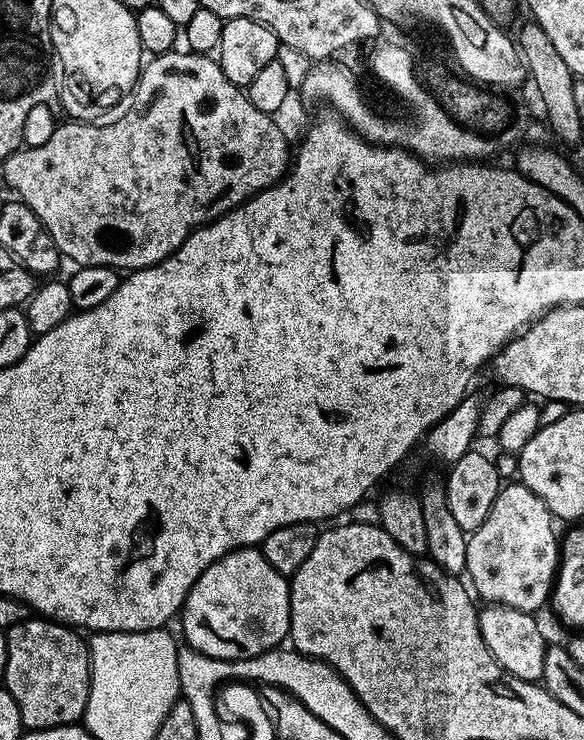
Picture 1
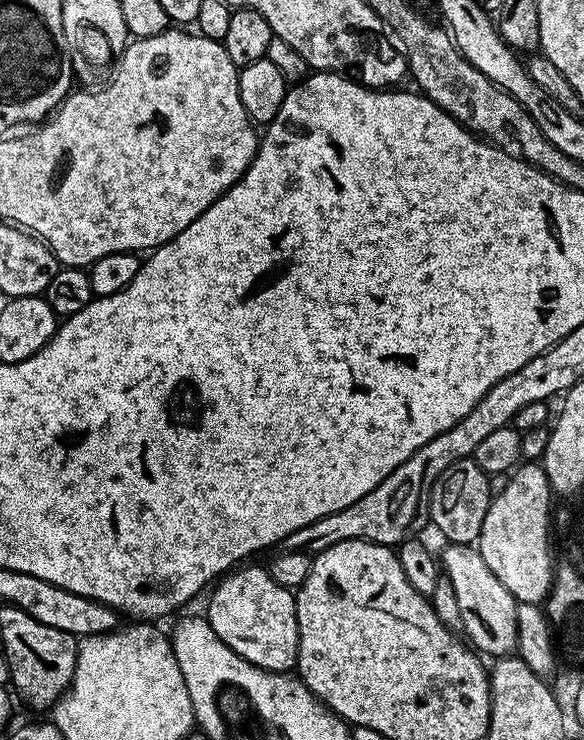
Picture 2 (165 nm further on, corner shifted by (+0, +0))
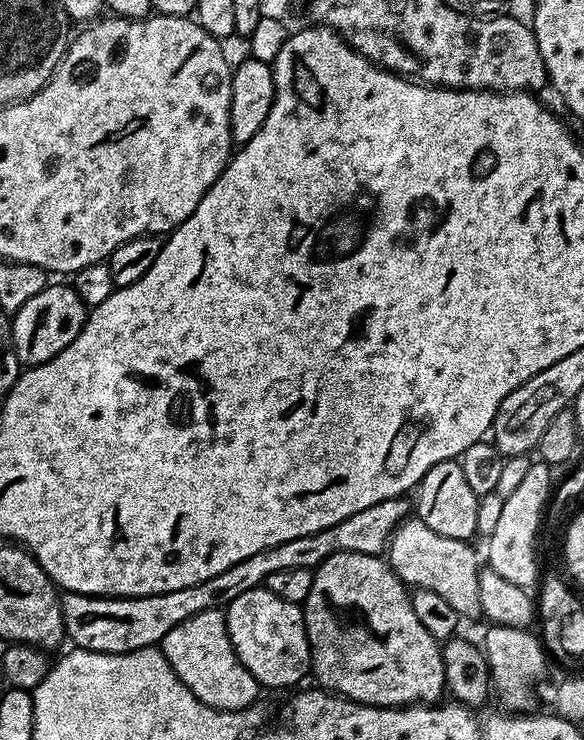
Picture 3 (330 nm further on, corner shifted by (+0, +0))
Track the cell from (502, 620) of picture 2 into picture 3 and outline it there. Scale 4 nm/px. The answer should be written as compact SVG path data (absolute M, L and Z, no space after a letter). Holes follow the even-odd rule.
M409 518L393 532L392 539L388 541L386 559L405 586L434 590L434 594L454 606L461 618L479 617L478 578L482 560L476 557L472 546L467 540L442 538L442 534L434 534L434 530L430 530L430 526L423 524L420 519Z

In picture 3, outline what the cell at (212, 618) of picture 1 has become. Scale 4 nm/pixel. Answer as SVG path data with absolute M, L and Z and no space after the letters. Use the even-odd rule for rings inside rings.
M263 586L246 590L230 602L224 612L224 621L230 634L233 650L238 654L242 666L250 670L257 685L268 688L288 688L296 684L312 667L312 651L304 625L303 607L294 602L278 598Z

